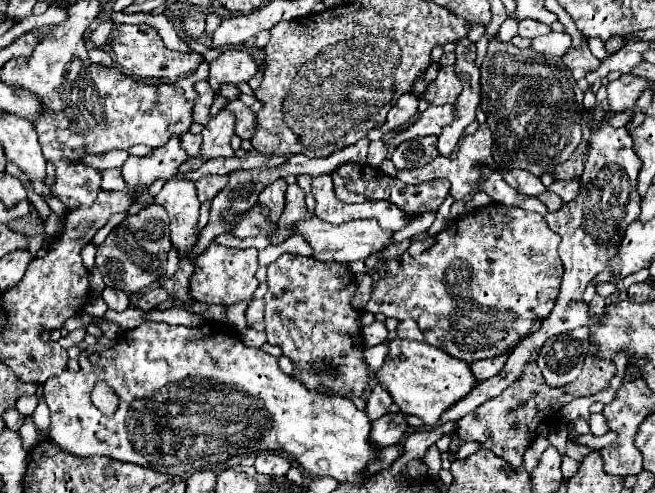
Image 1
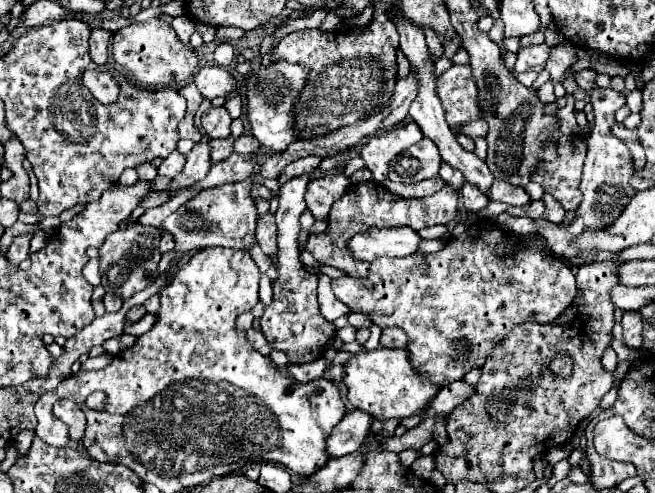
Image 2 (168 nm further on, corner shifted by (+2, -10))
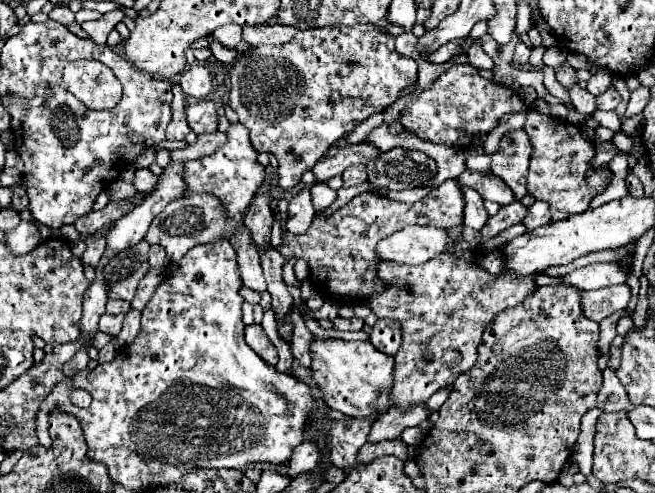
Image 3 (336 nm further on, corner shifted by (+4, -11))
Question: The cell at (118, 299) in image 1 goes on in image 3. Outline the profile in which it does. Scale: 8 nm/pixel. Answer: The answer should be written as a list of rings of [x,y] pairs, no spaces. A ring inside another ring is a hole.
[[[118,299],[108,300],[106,313],[110,313],[110,315],[120,315],[120,313],[128,313],[128,311],[130,311],[130,303],[126,303],[126,301]]]

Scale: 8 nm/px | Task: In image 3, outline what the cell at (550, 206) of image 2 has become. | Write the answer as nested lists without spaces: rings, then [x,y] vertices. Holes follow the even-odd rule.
[[[536,201],[528,209],[526,217],[522,219],[522,225],[526,229],[536,229],[536,227],[546,225],[546,223],[550,223],[550,209],[548,209],[548,203],[542,203],[542,201]]]

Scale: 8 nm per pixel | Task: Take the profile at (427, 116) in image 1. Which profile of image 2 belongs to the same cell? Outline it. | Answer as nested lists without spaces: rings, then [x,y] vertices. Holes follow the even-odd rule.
[[[408,122],[406,126],[398,126],[388,132],[376,132],[360,150],[366,166],[374,174],[376,182],[384,182],[388,178],[388,164],[396,154],[404,152],[408,146],[422,140],[422,130],[416,122]]]

